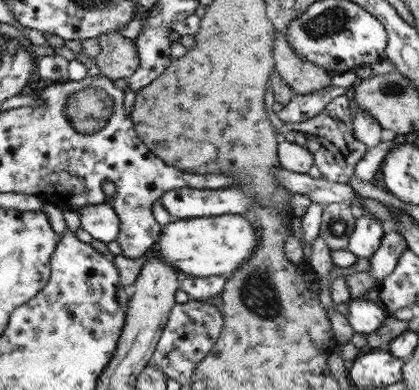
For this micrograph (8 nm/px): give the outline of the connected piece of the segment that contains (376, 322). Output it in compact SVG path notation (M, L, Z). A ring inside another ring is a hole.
M365 296L351 298L351 301L345 316L356 333L369 334L378 330L388 316L386 310Z

